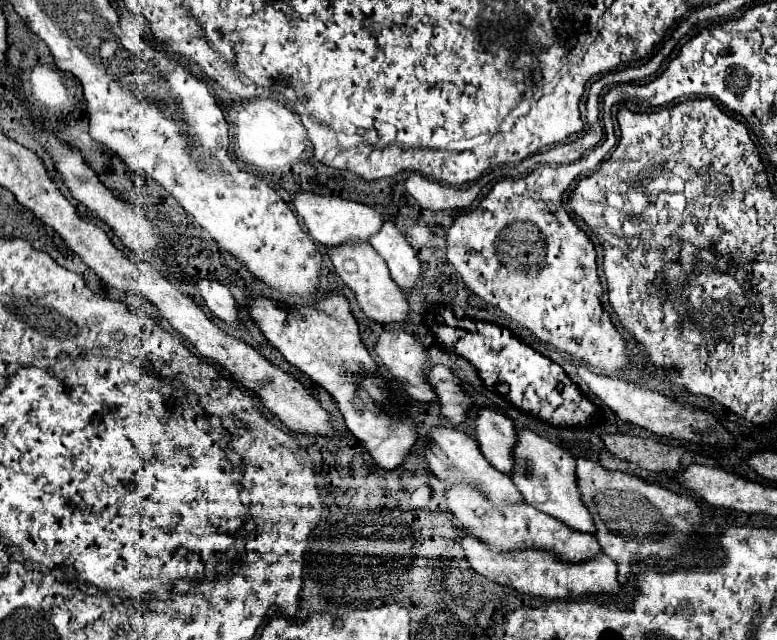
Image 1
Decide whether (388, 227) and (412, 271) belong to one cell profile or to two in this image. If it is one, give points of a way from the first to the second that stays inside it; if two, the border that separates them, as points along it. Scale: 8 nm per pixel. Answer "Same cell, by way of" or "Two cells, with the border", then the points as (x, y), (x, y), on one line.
Same cell, by way of (397, 249)

